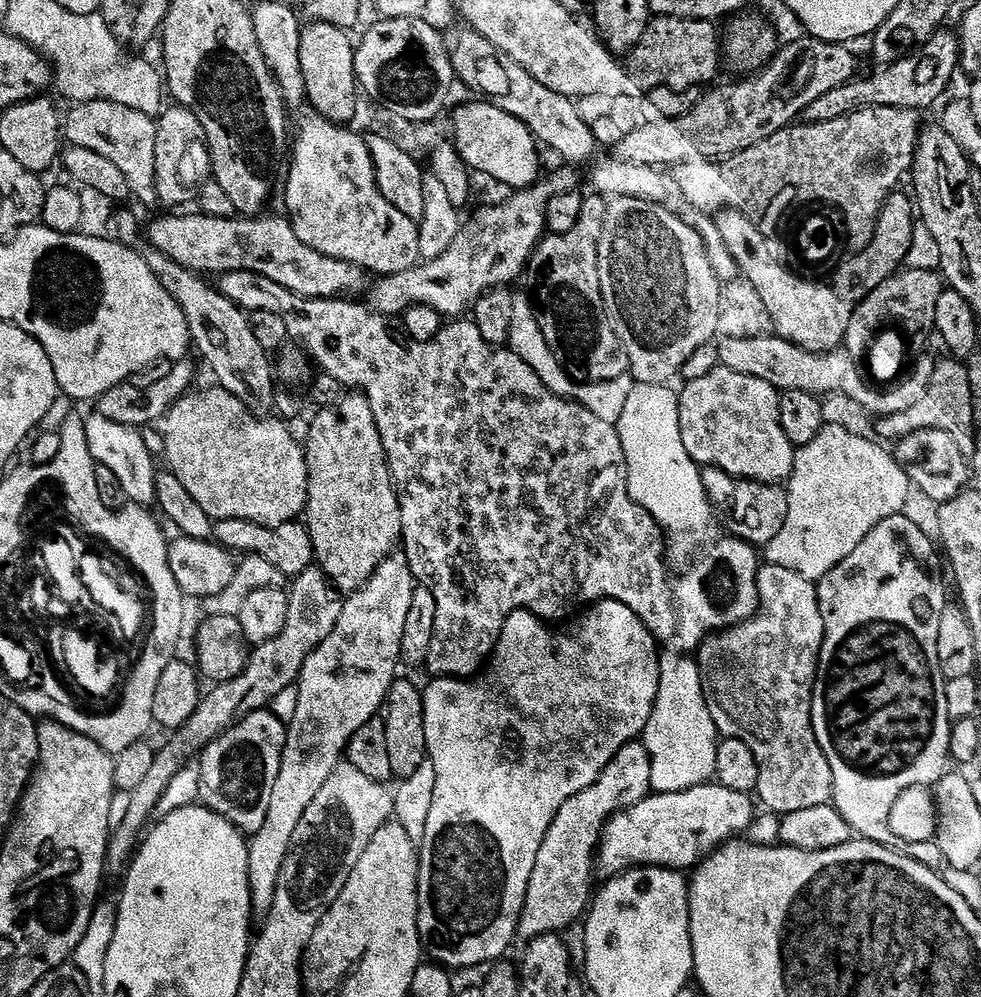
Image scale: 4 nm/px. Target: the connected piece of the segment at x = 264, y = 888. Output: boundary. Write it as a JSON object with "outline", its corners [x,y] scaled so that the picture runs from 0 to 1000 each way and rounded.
{"outline":[[[405,552],[394,558],[388,564],[387,571],[364,594],[358,595],[351,602],[345,628],[338,633],[336,640],[329,642],[319,652],[308,668],[304,689],[301,691],[302,711],[298,714],[298,723],[295,721],[292,726],[294,739],[290,745],[283,784],[279,784],[279,796],[275,796],[271,828],[267,828],[267,832],[256,840],[253,849],[257,914],[262,920],[272,921],[279,909],[285,874],[300,850],[300,835],[304,832],[304,824],[308,824],[312,810],[320,804],[320,800],[324,800],[328,788],[336,784],[336,776],[340,776],[340,772],[352,761],[355,745],[359,743],[361,736],[365,736],[365,732],[369,732],[373,724],[384,721],[385,715],[392,709],[396,693],[406,681],[404,669],[409,669],[410,666],[410,632],[414,632],[414,619],[418,617],[418,604],[422,604],[422,592],[425,589],[426,583],[422,580],[416,559],[411,553]]]}

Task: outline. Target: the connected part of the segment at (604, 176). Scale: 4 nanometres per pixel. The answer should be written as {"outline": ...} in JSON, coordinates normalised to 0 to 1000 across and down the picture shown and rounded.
{"outline":[[[627,158],[621,159],[622,162],[617,169],[608,169],[603,173],[603,185],[619,199],[650,199],[659,203],[673,205],[676,209],[681,209],[688,217],[694,217],[696,221],[705,229],[708,229],[717,239],[722,250],[723,257],[726,258],[726,266],[730,272],[735,286],[742,285],[745,281],[754,277],[754,268],[744,255],[744,251],[738,248],[734,240],[734,232],[730,230],[729,220],[721,213],[713,213],[695,195],[695,191],[689,186],[688,180],[684,176],[678,175],[674,170],[664,169],[663,166],[650,166],[649,164],[636,164]]]}

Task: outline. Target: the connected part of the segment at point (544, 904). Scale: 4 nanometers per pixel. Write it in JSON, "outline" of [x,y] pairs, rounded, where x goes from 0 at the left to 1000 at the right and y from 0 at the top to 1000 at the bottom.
{"outline":[[[645,744],[630,752],[606,788],[585,796],[577,808],[569,812],[548,853],[544,877],[540,877],[528,932],[531,944],[539,945],[550,938],[574,936],[574,931],[581,930],[587,922],[590,924],[596,918],[606,899],[603,875],[606,879],[606,864],[610,859],[616,829],[628,815],[654,804],[664,794],[663,756],[655,744]]]}

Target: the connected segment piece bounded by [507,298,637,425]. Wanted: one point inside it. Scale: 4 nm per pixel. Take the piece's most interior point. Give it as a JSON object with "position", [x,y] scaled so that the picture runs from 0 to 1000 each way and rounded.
{"position":[618,402]}

